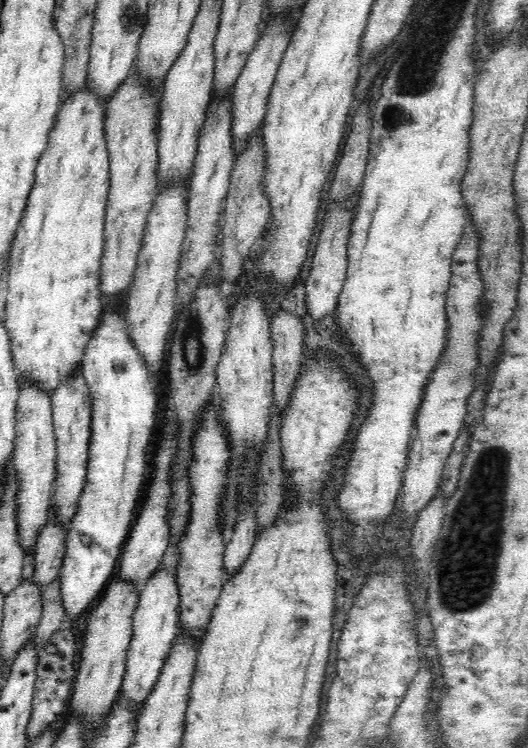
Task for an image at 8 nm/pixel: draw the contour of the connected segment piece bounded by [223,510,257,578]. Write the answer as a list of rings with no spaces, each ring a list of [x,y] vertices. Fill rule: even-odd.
[[[240,510],[240,520],[236,520],[234,533],[230,543],[225,546],[223,568],[228,572],[229,578],[242,568],[242,562],[248,560],[250,550],[256,543],[257,525],[254,510]]]

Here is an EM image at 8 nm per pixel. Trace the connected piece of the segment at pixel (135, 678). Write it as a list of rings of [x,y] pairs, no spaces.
[[[158,566],[158,570],[152,574],[144,590],[139,593],[139,602],[132,618],[133,635],[125,662],[125,673],[121,681],[120,699],[122,704],[133,713],[133,724],[136,728],[136,718],[142,712],[148,694],[151,694],[159,680],[160,670],[163,669],[167,660],[168,652],[172,648],[172,640],[178,636],[178,604],[180,595],[177,592],[177,577],[172,572],[165,572],[164,568]]]

